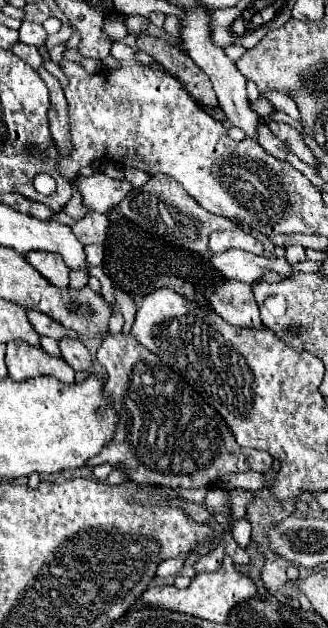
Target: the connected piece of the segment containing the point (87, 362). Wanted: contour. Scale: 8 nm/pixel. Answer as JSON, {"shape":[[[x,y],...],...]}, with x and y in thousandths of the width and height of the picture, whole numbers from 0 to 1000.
{"shape":[[[192,535],[180,541],[180,554],[186,567],[198,570],[198,576],[210,576],[210,583],[223,583],[229,589],[265,589],[265,592],[277,589],[277,564],[241,538]]]}

